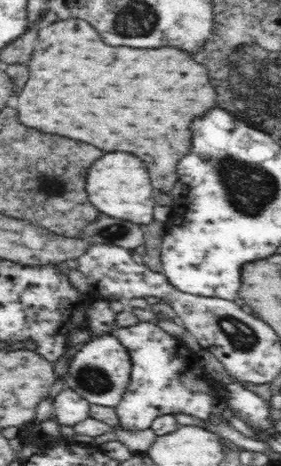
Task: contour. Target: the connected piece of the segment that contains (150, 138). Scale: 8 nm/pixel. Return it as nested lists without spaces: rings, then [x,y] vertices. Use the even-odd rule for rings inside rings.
[[[72,17],[43,27],[30,59],[30,79],[18,97],[18,115],[23,126],[98,145],[102,151],[134,153],[146,161],[150,171],[154,171],[154,161],[174,157],[174,183],[156,187],[158,191],[170,192],[178,183],[176,163],[186,155],[186,145],[190,145],[190,121],[198,113],[216,107],[214,87],[206,81],[206,67],[186,57],[182,49],[110,49],[94,27],[81,18]]]

